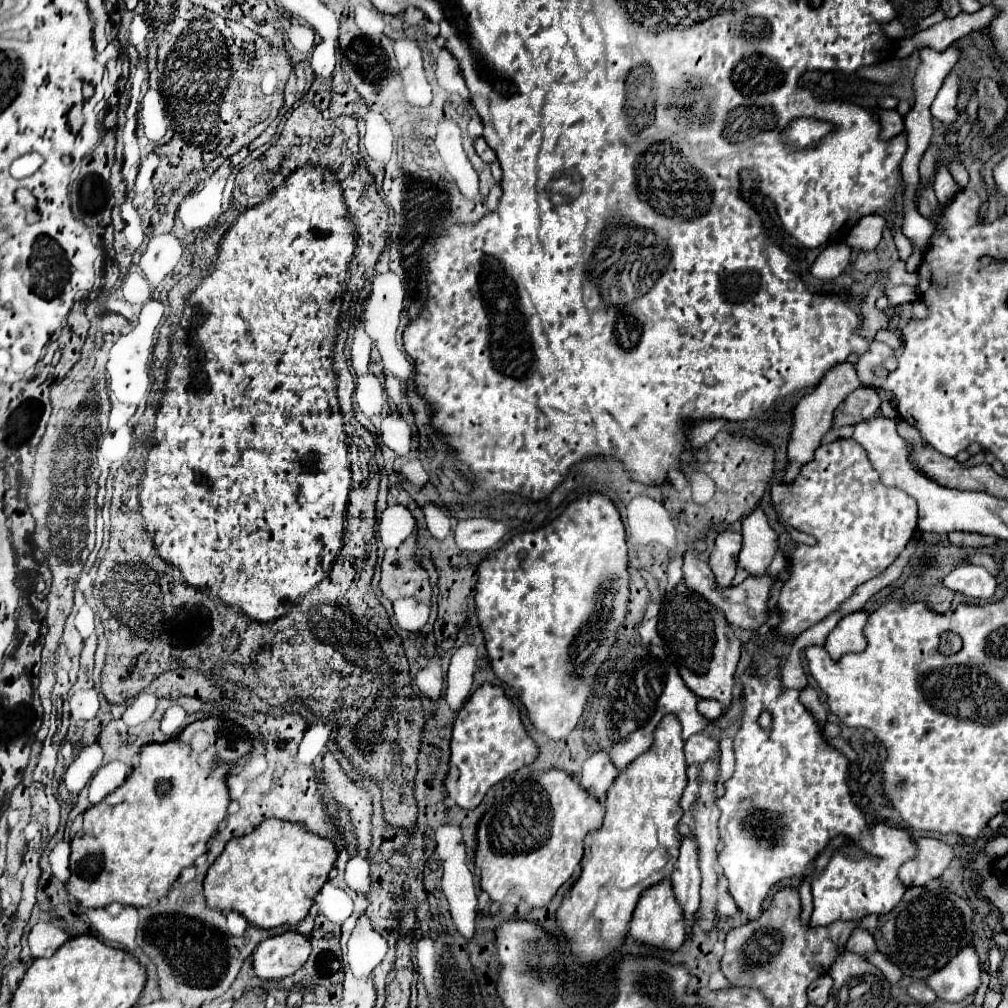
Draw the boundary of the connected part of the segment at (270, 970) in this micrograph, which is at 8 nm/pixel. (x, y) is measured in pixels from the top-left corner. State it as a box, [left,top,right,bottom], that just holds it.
[253,929,309,979]

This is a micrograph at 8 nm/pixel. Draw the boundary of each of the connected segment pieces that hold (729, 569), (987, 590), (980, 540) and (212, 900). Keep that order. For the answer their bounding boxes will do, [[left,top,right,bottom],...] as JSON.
[[709,531,743,587],[943,565,995,599],[949,533,997,549],[205,819,337,929]]

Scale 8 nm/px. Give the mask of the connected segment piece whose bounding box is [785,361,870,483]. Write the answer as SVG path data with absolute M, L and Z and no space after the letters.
M845 361L845 363L839 363L835 365L833 369L829 369L821 383L811 391L807 393L795 407L795 423L793 423L793 433L791 433L791 441L789 441L789 469L787 469L787 475L785 475L785 483L793 481L797 477L797 473L801 471L803 465L807 465L811 459L813 459L813 453L815 449L821 445L823 437L829 433L831 429L831 423L833 423L833 415L835 415L835 409L839 407L839 403L843 403L843 399L859 389L859 387L867 387L867 385L857 377L857 371L855 367Z

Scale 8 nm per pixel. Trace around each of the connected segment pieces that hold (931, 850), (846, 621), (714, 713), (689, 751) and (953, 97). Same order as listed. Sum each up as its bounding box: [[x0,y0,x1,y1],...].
[[899,839,953,887],[825,611,867,661],[699,701,721,721],[685,733,715,765],[931,75,959,125]]

